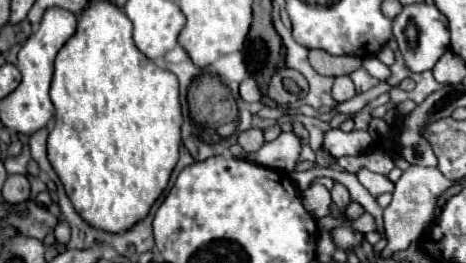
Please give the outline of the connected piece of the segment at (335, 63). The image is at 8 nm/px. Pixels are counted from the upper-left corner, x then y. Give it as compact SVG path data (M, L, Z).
M320 50L320 74L322 76L340 76L350 74L352 70L360 68L362 60L358 56L332 56L326 50Z

